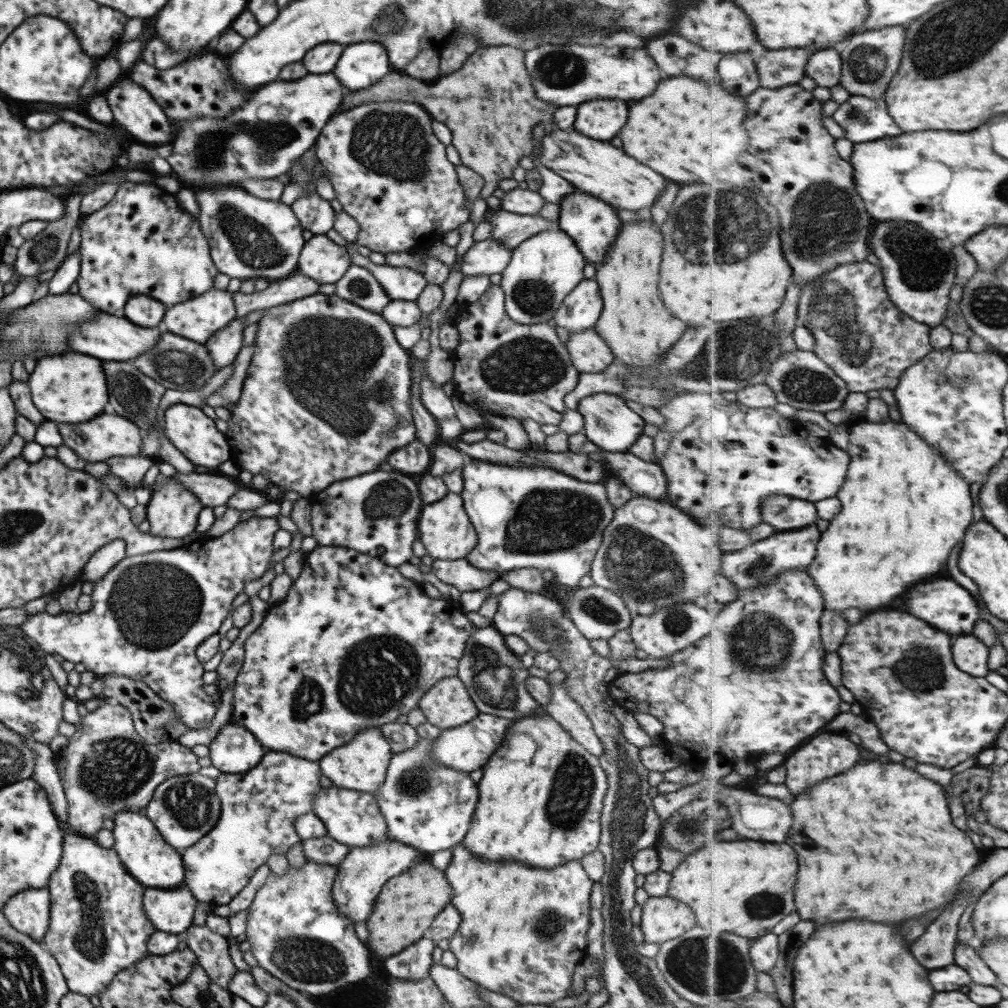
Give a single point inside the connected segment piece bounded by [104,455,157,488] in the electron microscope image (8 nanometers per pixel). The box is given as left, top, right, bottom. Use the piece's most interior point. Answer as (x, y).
(131, 469)

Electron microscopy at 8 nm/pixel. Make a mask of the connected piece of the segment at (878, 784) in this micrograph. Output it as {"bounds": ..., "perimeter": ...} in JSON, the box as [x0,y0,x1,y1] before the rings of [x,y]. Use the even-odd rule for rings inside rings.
{"bounds":[788,762,985,928],"perimeter":[[[884,762],[858,764],[850,772],[842,774],[838,778],[830,778],[824,784],[816,786],[812,792],[802,794],[800,800],[794,802],[794,816],[796,814],[798,816],[796,816],[796,824],[794,824],[788,844],[796,844],[796,850],[800,852],[800,864],[802,864],[800,878],[802,880],[798,884],[798,910],[804,916],[804,920],[816,922],[818,928],[832,924],[832,922],[846,922],[846,920],[870,920],[870,922],[894,922],[896,924],[896,922],[924,916],[934,910],[942,910],[952,900],[956,900],[960,884],[964,882],[964,878],[968,874],[972,874],[976,870],[978,864],[983,863],[985,855],[974,844],[974,840],[954,824],[952,808],[950,808],[948,800],[949,796],[945,787],[938,782],[924,778],[922,774],[916,772],[916,769],[910,770],[904,764],[884,764]]]}

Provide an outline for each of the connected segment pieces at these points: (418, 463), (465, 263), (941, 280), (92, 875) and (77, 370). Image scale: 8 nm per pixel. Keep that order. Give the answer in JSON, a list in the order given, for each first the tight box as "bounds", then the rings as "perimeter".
[{"bounds":[387,439,430,476],"perimeter":[[[415,439],[411,444],[395,449],[388,456],[387,462],[394,471],[410,476],[426,472],[430,466],[430,460],[428,448],[418,439]]]},{"bounds":[458,239,511,283],"perimeter":[[[486,239],[475,243],[458,262],[466,283],[474,275],[500,274],[511,260],[511,250],[499,241]]]},{"bounds":[871,220,960,328],"perimeter":[[[878,220],[877,223],[871,245],[883,266],[891,300],[904,312],[932,328],[942,325],[953,304],[950,298],[952,288],[960,282],[955,244],[934,236],[916,222]]]},{"bounds":[24,737,156,997],"perimeter":[[[24,737],[24,740],[26,740],[26,746],[36,754],[36,759],[34,759],[36,767],[34,767],[31,779],[46,792],[52,812],[55,812],[60,827],[64,831],[62,858],[60,858],[58,868],[52,872],[47,888],[50,893],[50,927],[44,934],[42,942],[46,944],[52,956],[55,956],[70,991],[87,997],[100,996],[118,971],[131,967],[136,961],[149,954],[148,939],[156,930],[148,921],[148,916],[143,908],[146,888],[128,872],[114,849],[102,848],[95,842],[95,839],[80,836],[70,830],[68,822],[66,822],[68,819],[67,798],[63,792],[58,767],[52,761],[52,756],[55,754],[49,744],[38,742],[30,737]]]},{"bounds":[27,352,108,424],"perimeter":[[[68,352],[64,356],[42,357],[29,374],[27,382],[36,408],[45,420],[56,420],[56,423],[76,424],[92,420],[94,416],[102,414],[104,406],[108,404],[108,384],[102,362],[92,356]]]}]

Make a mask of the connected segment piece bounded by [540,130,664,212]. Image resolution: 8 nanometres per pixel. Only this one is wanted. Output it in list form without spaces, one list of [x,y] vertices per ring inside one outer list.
[[[556,130],[550,136],[546,136],[540,144],[542,150],[546,148],[544,146],[546,142],[548,142],[548,156],[540,156],[540,163],[544,167],[566,178],[578,190],[592,194],[604,200],[606,204],[612,204],[614,208],[634,210],[634,212],[642,208],[650,208],[664,192],[664,176],[640,164],[638,160],[626,156],[622,150],[610,146],[608,142],[590,140],[578,132],[568,134],[562,130]]]

